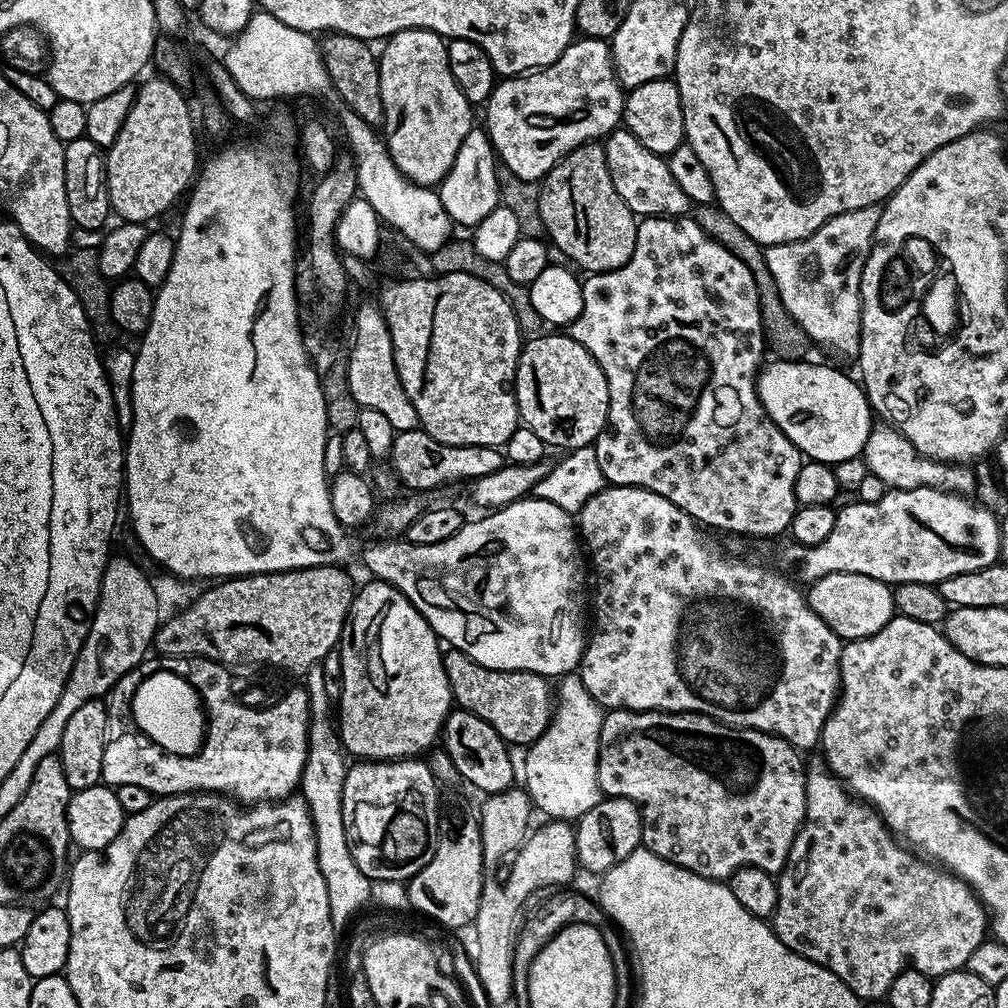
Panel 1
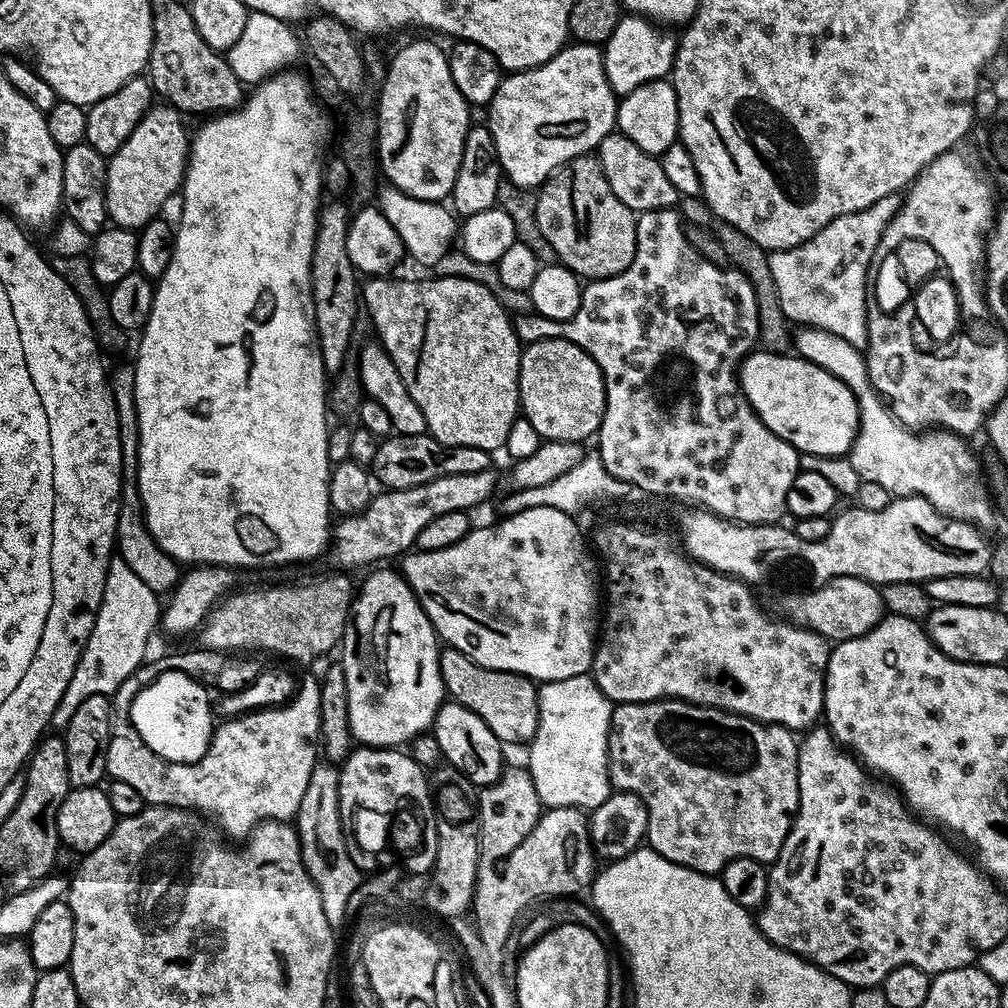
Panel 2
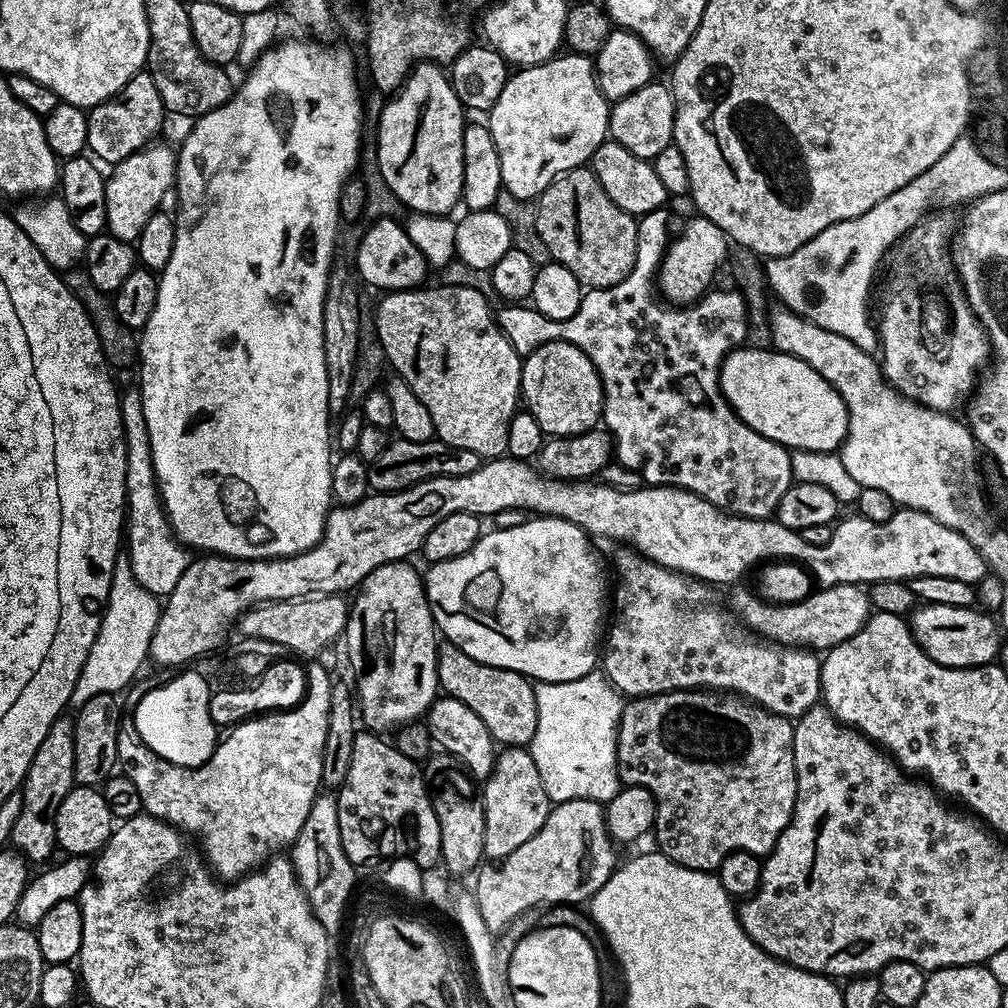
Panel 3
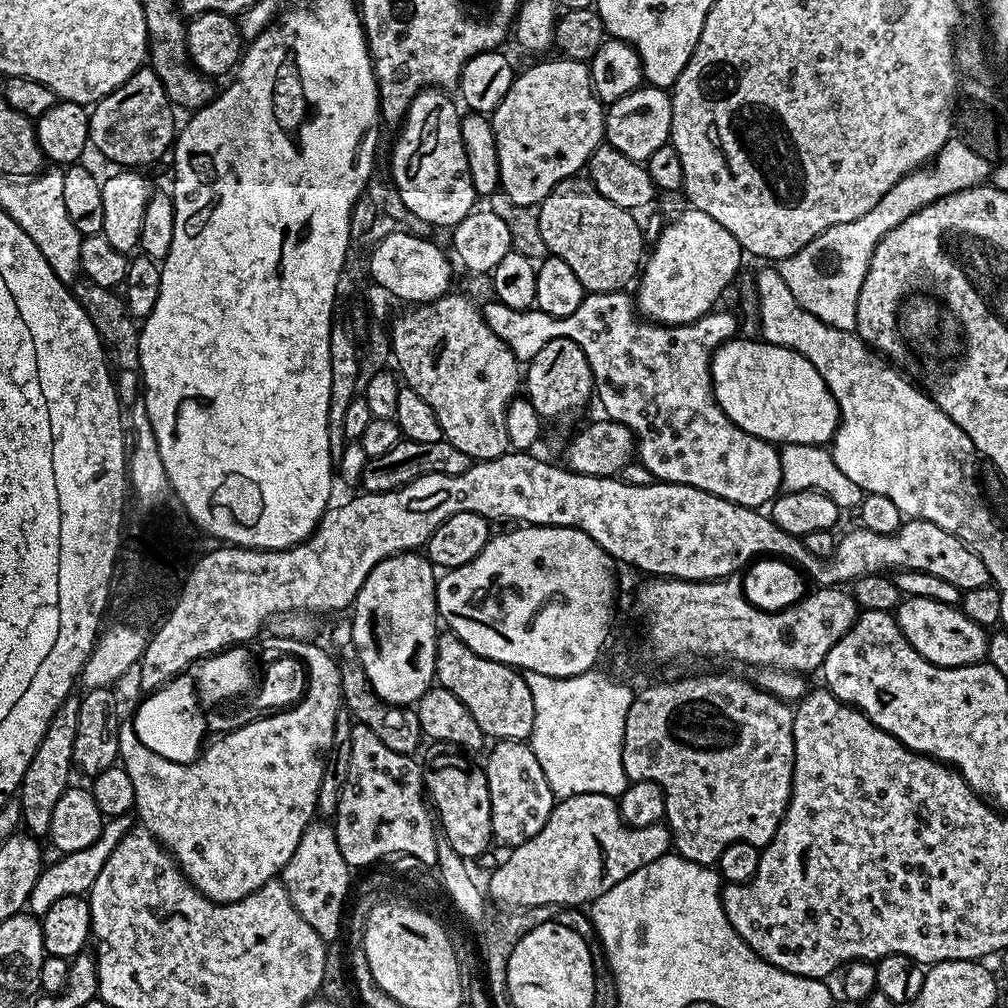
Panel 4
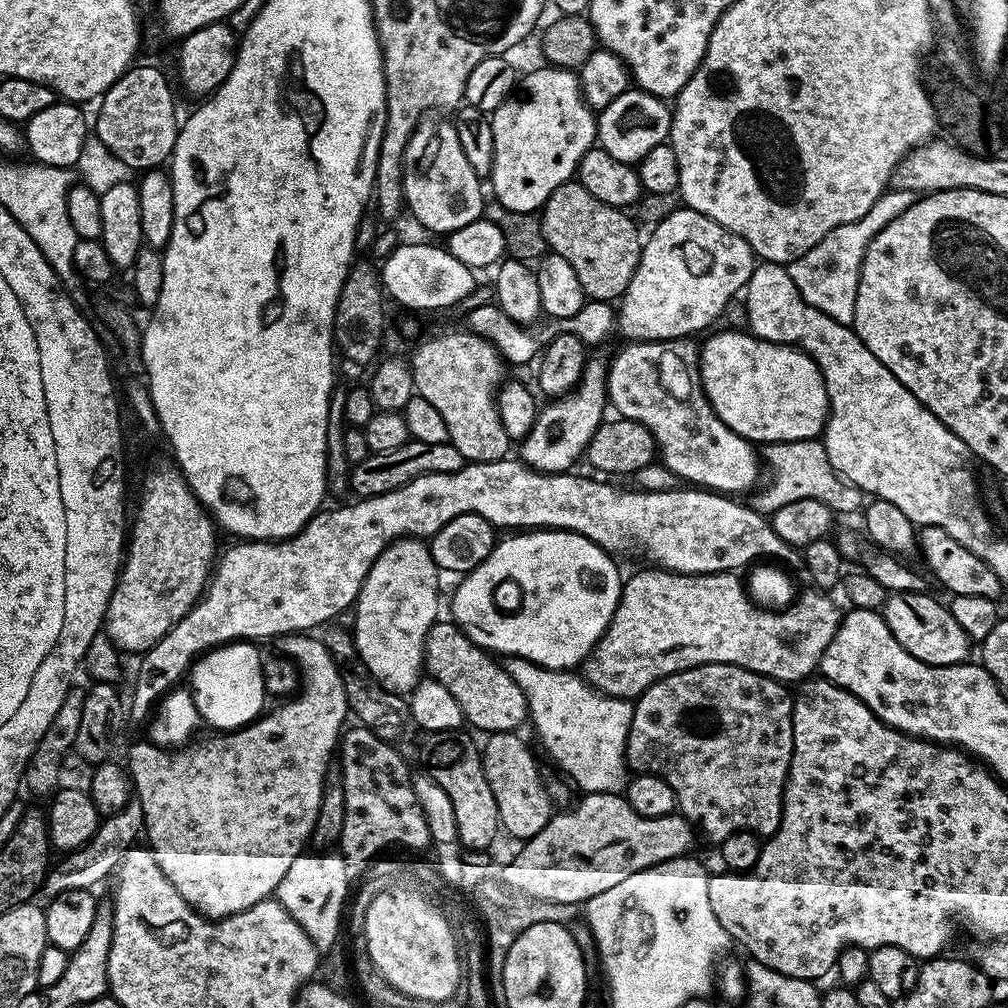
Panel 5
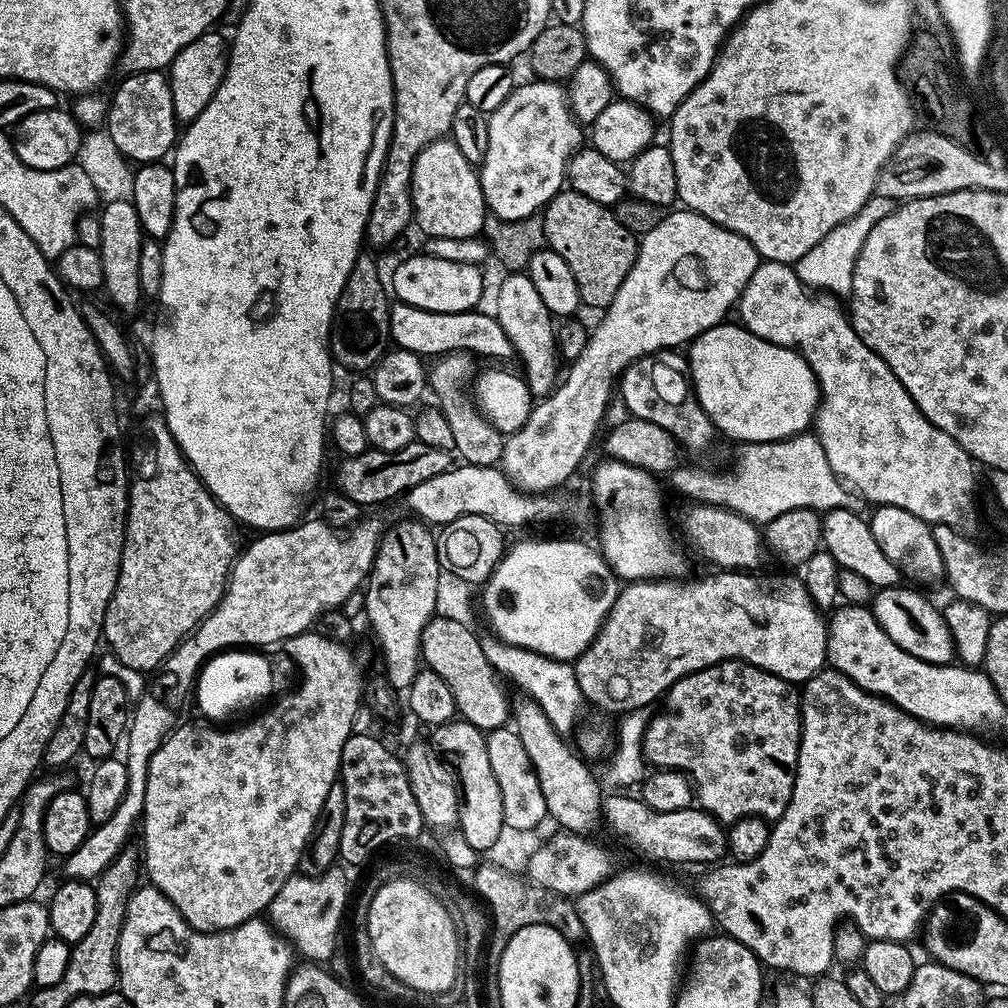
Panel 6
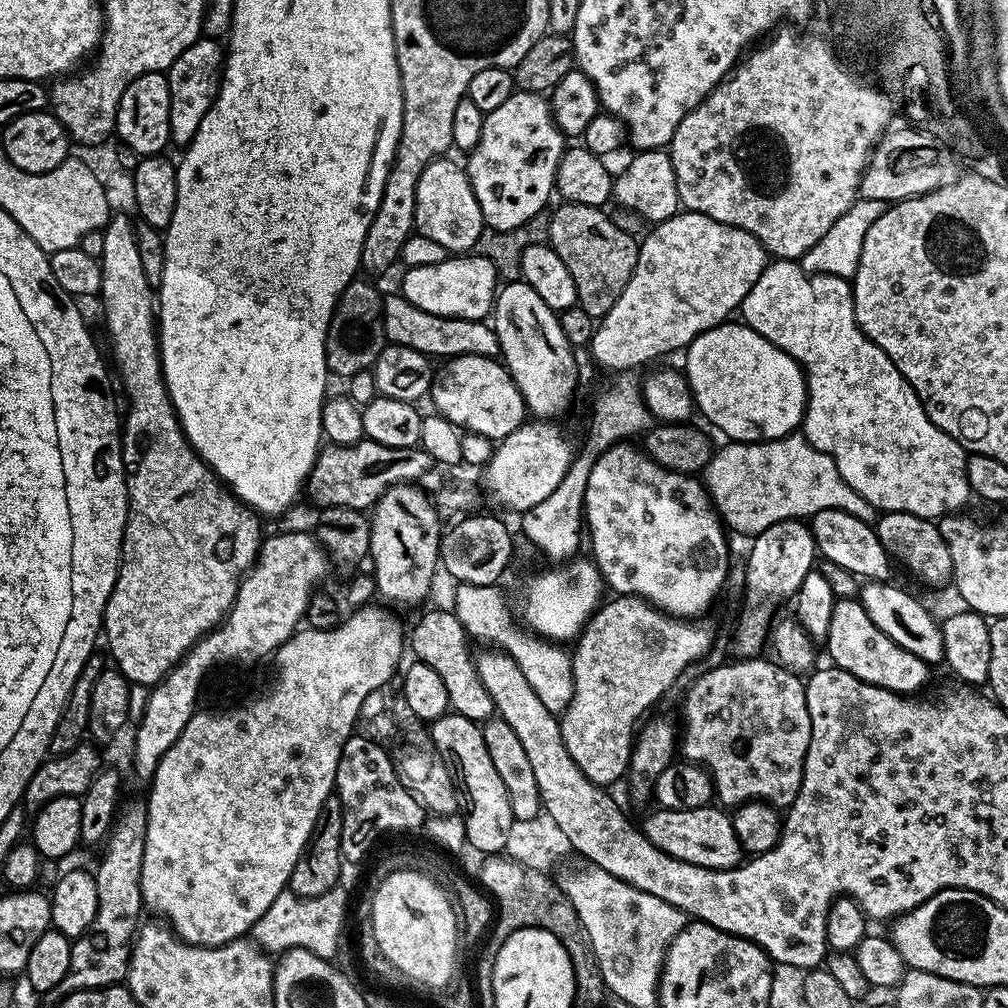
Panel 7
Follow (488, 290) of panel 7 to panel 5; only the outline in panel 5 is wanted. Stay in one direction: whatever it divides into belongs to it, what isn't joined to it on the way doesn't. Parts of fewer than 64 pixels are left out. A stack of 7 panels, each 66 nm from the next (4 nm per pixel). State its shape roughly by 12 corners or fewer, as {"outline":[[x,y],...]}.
{"outline":[[400,244],[378,268],[404,308],[455,309],[477,273],[447,247]]}

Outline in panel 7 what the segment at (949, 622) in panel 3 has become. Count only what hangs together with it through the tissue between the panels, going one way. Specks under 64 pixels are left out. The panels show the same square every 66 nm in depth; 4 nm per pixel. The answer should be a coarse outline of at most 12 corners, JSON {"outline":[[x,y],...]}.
{"outline":[[870,580],[870,622],[929,666],[944,659],[941,625],[906,589]]}

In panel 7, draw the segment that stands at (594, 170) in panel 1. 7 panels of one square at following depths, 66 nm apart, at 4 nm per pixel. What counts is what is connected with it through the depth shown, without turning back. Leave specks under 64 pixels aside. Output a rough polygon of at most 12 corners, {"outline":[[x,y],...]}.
{"outline":[[568,201],[549,247],[593,320],[614,306],[640,253],[601,208]]}

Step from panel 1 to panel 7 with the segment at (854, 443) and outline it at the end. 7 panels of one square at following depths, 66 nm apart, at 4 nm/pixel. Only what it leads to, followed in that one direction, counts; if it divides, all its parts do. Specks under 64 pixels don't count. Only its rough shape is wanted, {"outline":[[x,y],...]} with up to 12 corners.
{"outline":[[743,322],[698,333],[683,371],[732,442],[804,423],[800,364]]}

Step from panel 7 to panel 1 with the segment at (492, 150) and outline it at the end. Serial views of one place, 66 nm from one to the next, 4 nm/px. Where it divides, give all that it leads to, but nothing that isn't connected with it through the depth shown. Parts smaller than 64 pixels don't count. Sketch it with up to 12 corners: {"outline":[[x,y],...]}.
{"outline":[[609,41],[497,83],[486,131],[540,182],[621,123]]}

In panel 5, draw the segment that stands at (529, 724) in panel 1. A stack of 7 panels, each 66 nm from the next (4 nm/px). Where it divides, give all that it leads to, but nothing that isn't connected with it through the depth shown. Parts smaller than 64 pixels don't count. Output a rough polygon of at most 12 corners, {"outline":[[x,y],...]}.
{"outline":[[451,619],[424,640],[431,679],[484,734],[523,729],[522,686]]}

